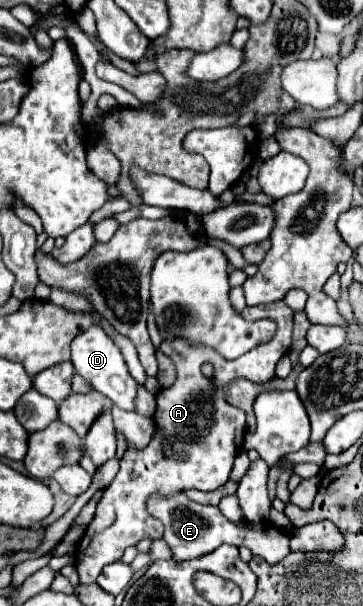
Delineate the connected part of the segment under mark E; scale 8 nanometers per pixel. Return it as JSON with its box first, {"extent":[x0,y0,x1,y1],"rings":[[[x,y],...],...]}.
{"extent":[147,498,289,564],"rings":[[[149,498],[147,500],[147,512],[161,520],[165,526],[163,540],[171,548],[171,560],[183,562],[191,558],[199,558],[205,554],[211,554],[221,544],[233,544],[233,546],[245,546],[253,552],[253,556],[261,556],[269,564],[277,564],[281,558],[289,554],[289,534],[275,528],[271,522],[267,524],[253,524],[253,522],[229,522],[217,506],[203,506],[195,504],[189,498]]]}

